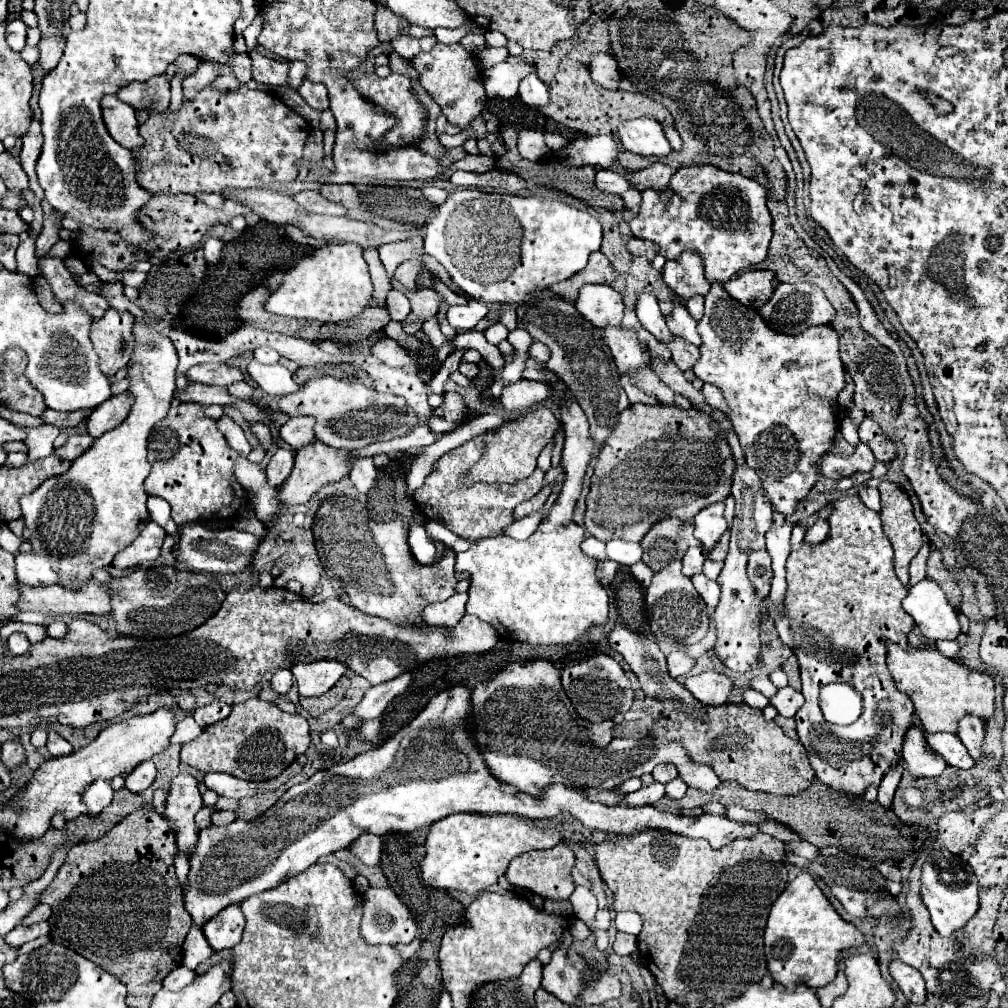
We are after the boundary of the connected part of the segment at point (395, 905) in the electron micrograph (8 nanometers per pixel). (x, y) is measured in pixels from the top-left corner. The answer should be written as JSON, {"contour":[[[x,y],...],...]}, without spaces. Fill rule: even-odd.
{"contour":[[[368,888],[364,892],[362,936],[368,944],[410,944],[416,922],[392,888]]]}

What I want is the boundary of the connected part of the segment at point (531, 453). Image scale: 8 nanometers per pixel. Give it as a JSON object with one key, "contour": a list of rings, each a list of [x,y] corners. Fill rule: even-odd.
{"contour":[[[538,408],[536,412],[528,416],[520,416],[512,422],[506,422],[494,432],[486,432],[486,450],[484,456],[476,462],[476,468],[472,468],[466,476],[466,484],[472,482],[508,482],[514,484],[522,478],[528,478],[536,468],[536,458],[542,452],[542,448],[554,438],[554,432],[560,428],[560,422],[554,418],[554,414],[548,408]]]}

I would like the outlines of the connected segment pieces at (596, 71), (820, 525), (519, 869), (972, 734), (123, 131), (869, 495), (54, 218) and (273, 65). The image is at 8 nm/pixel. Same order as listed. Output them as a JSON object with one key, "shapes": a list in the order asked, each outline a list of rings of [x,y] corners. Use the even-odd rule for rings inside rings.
{"shapes":[[[[598,52],[598,56],[592,58],[588,70],[590,70],[592,80],[596,80],[596,84],[600,84],[600,86],[604,86],[604,88],[610,88],[610,90],[618,88],[620,70],[618,70],[616,60],[614,60],[610,54]]],[[[816,520],[816,524],[812,526],[812,528],[808,528],[806,530],[806,538],[804,540],[812,540],[812,542],[822,542],[826,536],[828,536],[828,530],[830,530],[830,526],[828,526],[828,522],[826,520]]],[[[558,844],[550,850],[532,850],[528,854],[516,856],[506,872],[506,878],[510,884],[516,884],[518,888],[524,888],[528,892],[534,892],[542,898],[550,900],[566,900],[574,892],[574,882],[570,876],[570,868],[574,866],[574,854],[566,844]]],[[[964,716],[958,724],[958,738],[966,746],[968,754],[974,760],[980,760],[980,750],[982,750],[982,740],[984,740],[984,720],[978,716]]],[[[108,94],[102,98],[102,118],[110,132],[110,136],[124,148],[138,148],[144,144],[138,134],[138,120],[134,116],[134,108],[124,104],[116,94]]],[[[856,484],[854,488],[858,488],[858,496],[860,496],[860,500],[868,506],[868,508],[872,508],[872,510],[880,510],[880,494],[878,494],[878,490],[876,488],[868,488],[866,484]]],[[[52,210],[52,214],[48,214],[48,216],[44,216],[44,228],[42,228],[42,232],[40,232],[38,240],[36,240],[36,256],[46,254],[52,248],[52,244],[56,244],[60,240],[58,222],[62,218],[64,216],[60,216],[60,212],[56,212],[56,210]]],[[[256,50],[248,52],[252,58],[252,68],[254,74],[252,78],[258,82],[266,82],[270,86],[288,86],[288,62],[278,62],[272,58],[266,58],[262,54],[258,54]]]]}

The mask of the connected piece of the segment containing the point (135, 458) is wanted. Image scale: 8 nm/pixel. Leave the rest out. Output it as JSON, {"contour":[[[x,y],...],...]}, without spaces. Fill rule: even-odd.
{"contour":[[[146,312],[142,320],[134,322],[132,336],[134,336],[134,350],[132,358],[128,362],[128,394],[134,398],[132,408],[126,416],[126,420],[110,430],[108,434],[102,434],[84,456],[76,458],[72,462],[72,468],[56,478],[46,480],[36,492],[24,496],[20,500],[22,514],[26,526],[34,527],[36,537],[37,526],[52,526],[52,532],[58,532],[58,556],[46,556],[39,551],[40,544],[36,547],[36,553],[19,553],[16,556],[16,578],[22,584],[28,586],[52,586],[58,584],[58,572],[74,578],[74,580],[86,580],[90,578],[90,572],[94,568],[104,568],[112,564],[112,558],[124,550],[148,524],[148,510],[146,510],[146,498],[144,492],[144,480],[150,474],[150,464],[146,460],[146,444],[148,436],[158,420],[162,420],[170,408],[170,402],[174,398],[176,388],[176,368],[178,368],[178,356],[172,340],[168,340],[166,334],[158,332],[156,326],[158,318],[152,312]]]}

